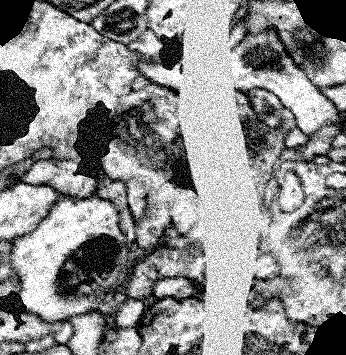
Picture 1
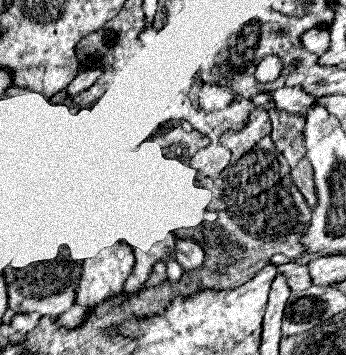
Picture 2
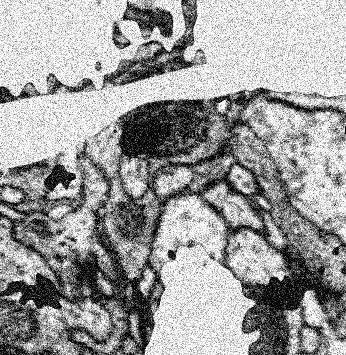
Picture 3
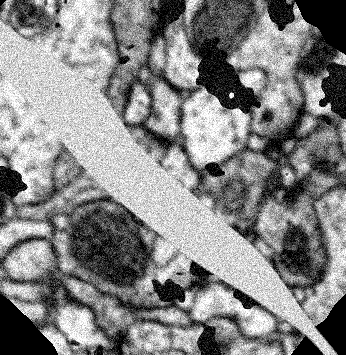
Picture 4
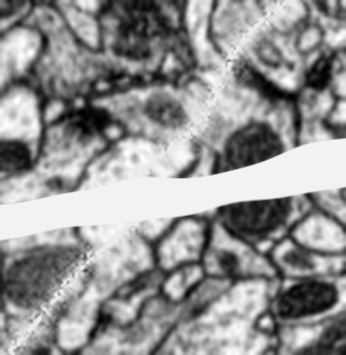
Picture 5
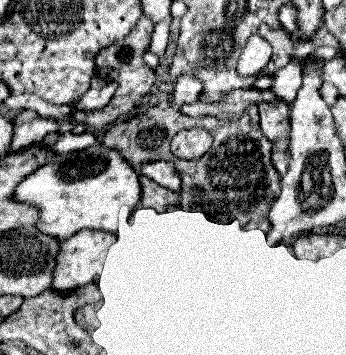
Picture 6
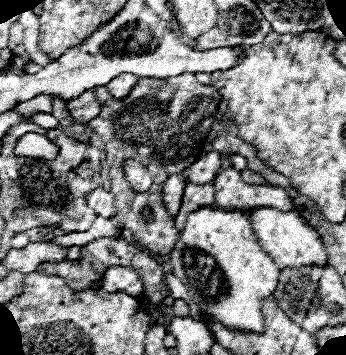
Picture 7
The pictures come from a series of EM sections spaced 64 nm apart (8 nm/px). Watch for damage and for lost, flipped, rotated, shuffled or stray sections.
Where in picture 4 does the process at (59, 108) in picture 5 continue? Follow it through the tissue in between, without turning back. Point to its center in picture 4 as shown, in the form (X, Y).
(306, 124)

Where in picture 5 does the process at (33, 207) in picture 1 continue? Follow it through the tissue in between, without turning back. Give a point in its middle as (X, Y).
(120, 256)

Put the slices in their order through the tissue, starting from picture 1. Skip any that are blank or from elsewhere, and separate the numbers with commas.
1, 7, 6, 2, 3, 4, 5

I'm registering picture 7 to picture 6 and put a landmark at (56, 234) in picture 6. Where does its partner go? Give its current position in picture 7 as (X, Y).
(269, 266)

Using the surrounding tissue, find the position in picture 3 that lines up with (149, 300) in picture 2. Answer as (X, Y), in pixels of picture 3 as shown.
(285, 228)

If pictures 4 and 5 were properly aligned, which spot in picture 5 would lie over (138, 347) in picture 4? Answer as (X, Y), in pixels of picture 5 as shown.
(300, 61)

